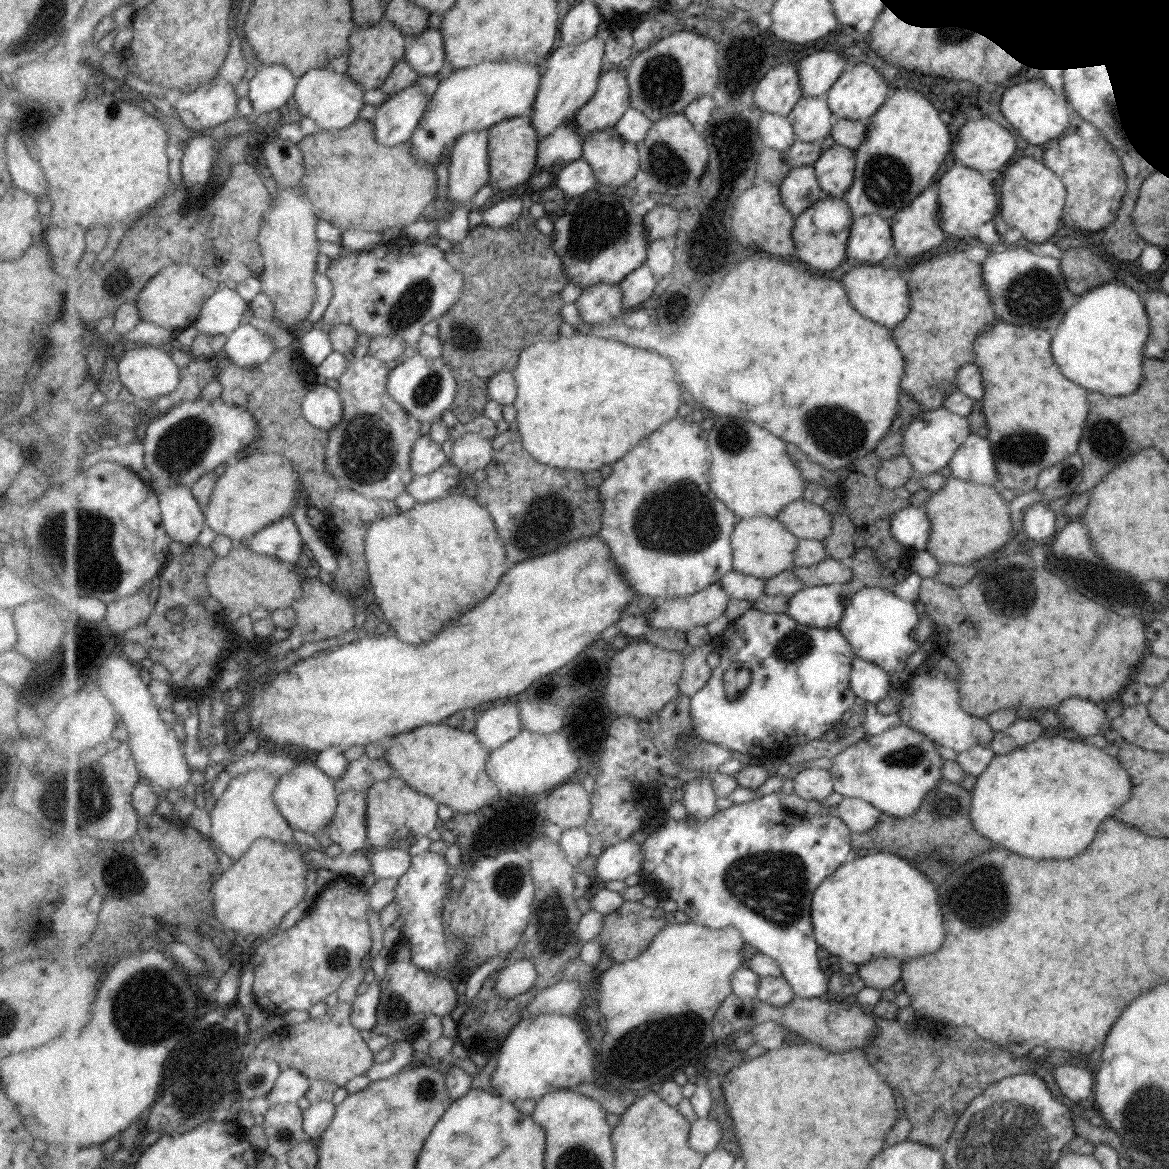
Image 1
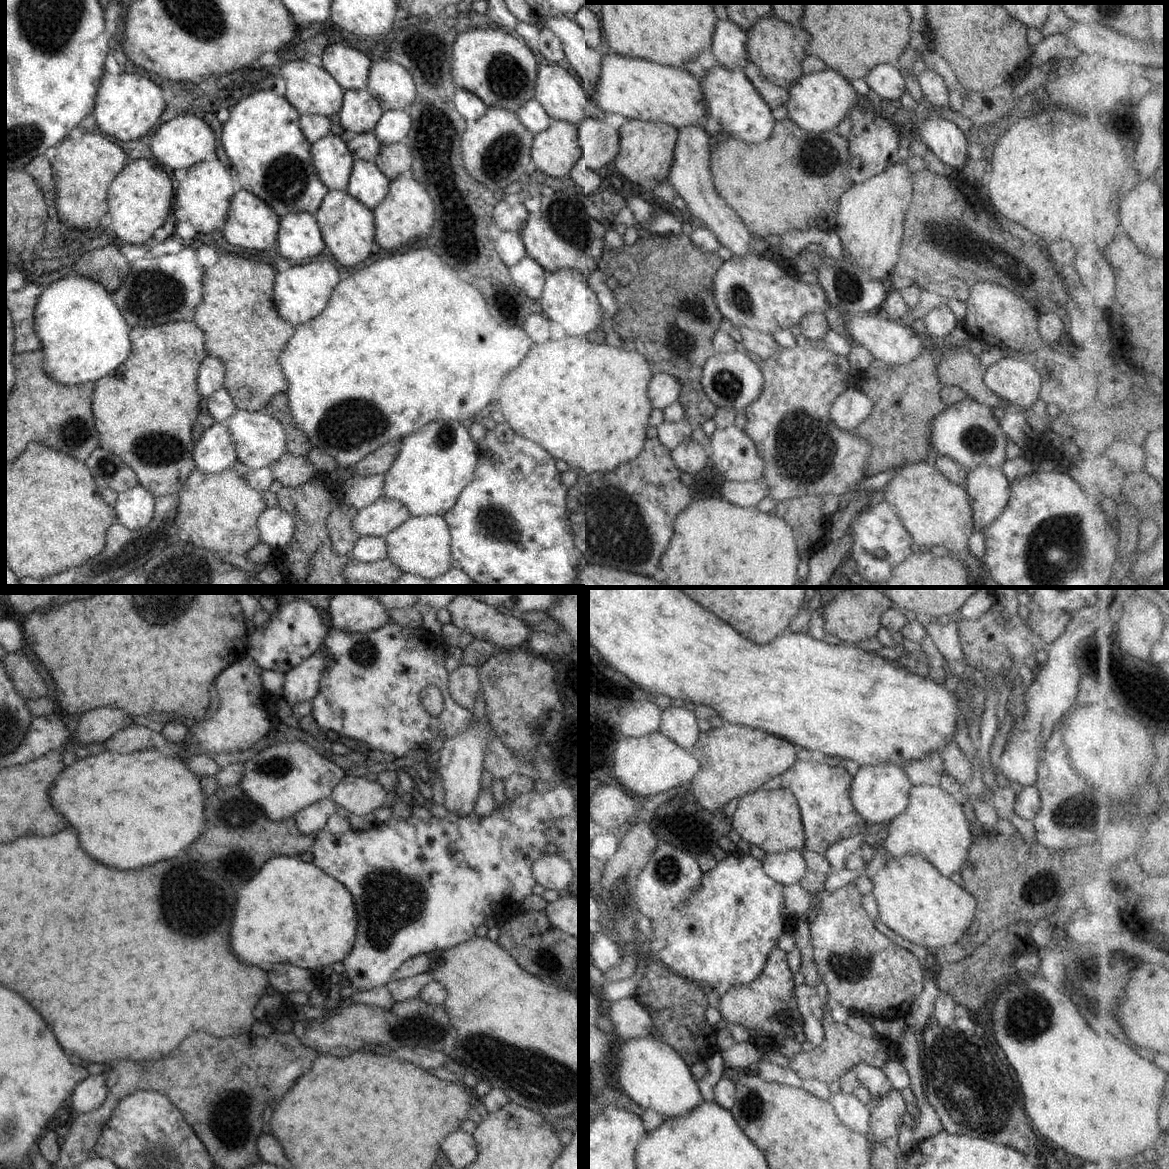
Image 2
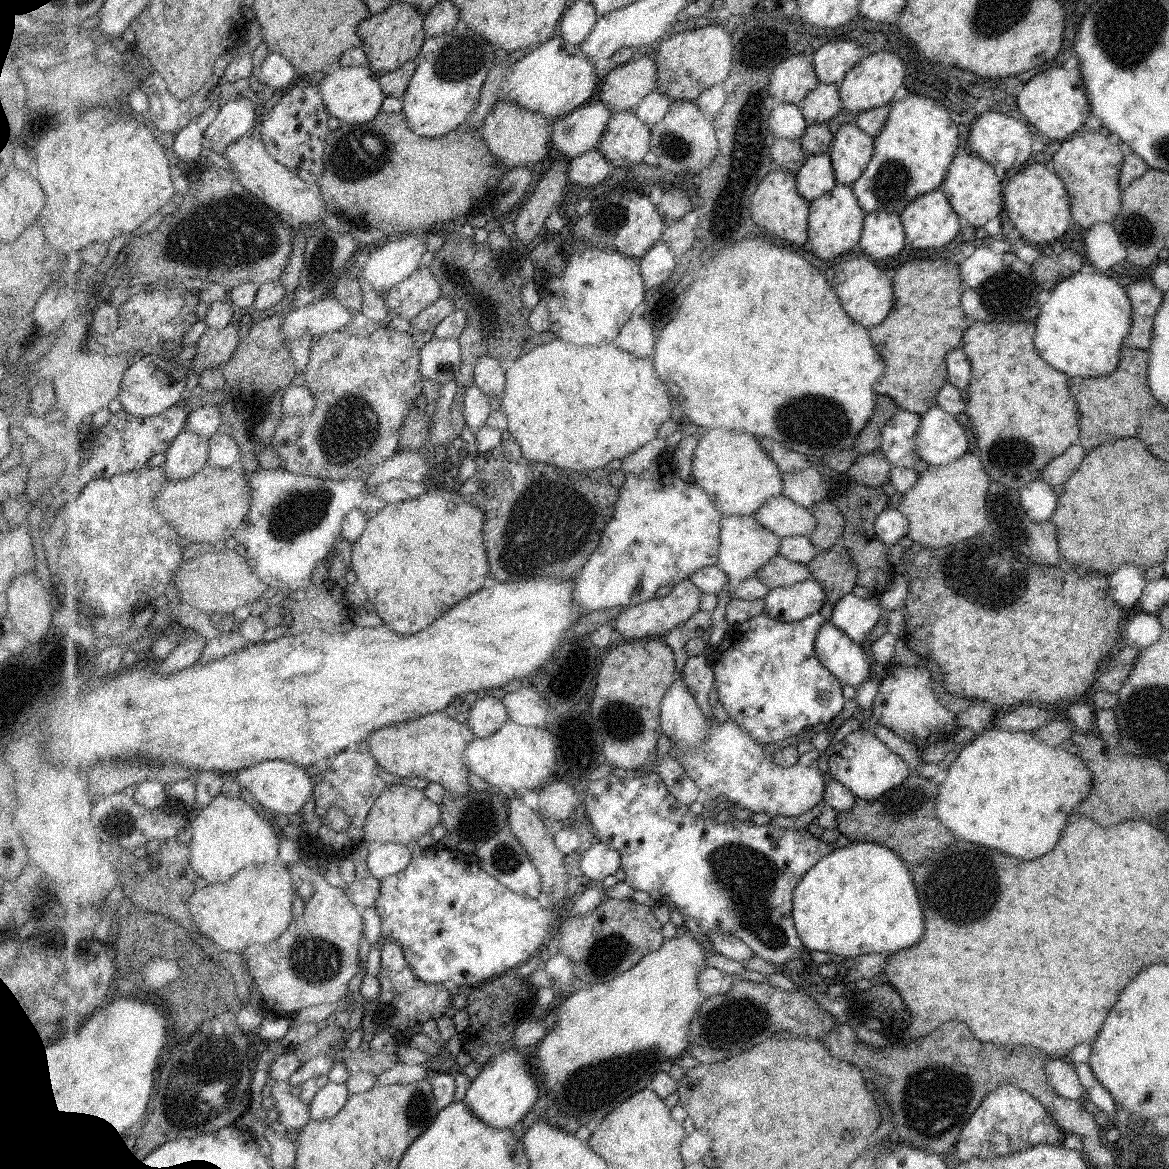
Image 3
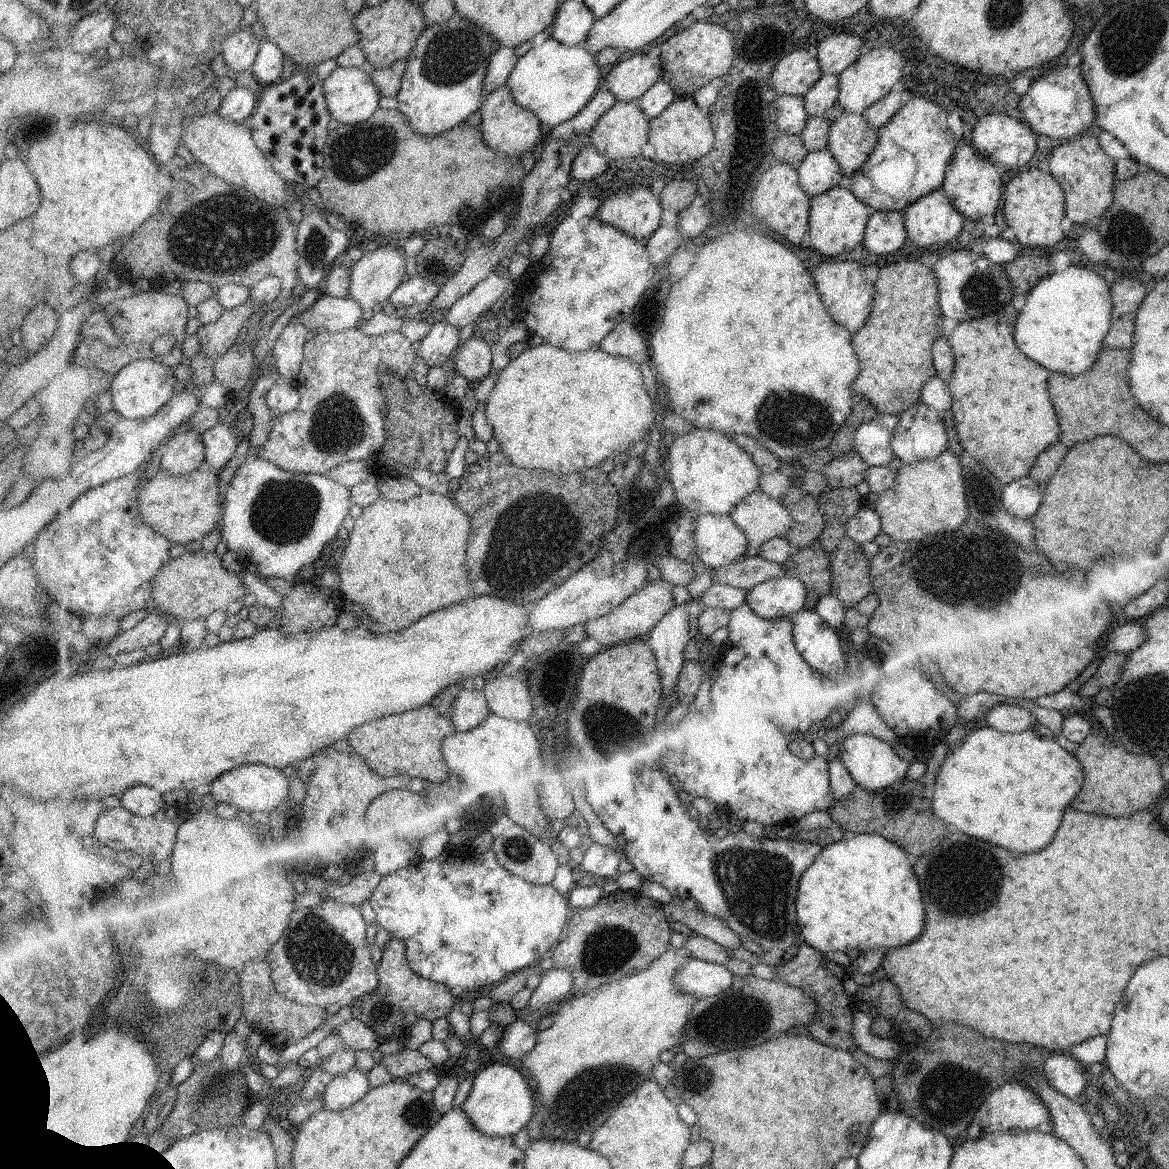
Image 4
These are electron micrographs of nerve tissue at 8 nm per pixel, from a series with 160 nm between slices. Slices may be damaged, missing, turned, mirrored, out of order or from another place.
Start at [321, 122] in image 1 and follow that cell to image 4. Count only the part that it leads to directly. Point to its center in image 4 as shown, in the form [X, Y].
[353, 95]

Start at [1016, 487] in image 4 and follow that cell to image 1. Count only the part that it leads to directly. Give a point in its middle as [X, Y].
[1039, 523]

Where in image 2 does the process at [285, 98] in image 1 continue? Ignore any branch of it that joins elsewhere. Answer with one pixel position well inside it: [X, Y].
[885, 83]

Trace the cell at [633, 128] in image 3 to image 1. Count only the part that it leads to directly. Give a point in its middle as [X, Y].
[616, 160]

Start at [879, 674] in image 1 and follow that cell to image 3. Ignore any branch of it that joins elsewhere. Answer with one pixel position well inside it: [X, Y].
[851, 664]

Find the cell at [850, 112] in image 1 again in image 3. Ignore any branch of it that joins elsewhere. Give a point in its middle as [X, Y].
[872, 83]

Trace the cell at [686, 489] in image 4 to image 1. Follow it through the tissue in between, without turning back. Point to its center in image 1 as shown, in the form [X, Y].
[753, 475]

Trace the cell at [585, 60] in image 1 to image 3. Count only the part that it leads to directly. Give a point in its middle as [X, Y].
[639, 25]

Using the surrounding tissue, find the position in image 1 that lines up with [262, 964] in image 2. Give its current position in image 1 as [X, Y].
[898, 954]

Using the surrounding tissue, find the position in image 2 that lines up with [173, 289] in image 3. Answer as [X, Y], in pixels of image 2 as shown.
[988, 293]

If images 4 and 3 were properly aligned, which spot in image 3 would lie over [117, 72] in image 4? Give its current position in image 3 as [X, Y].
[124, 70]

